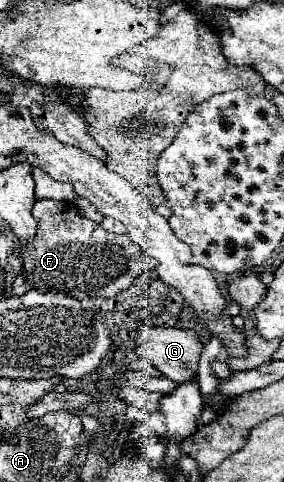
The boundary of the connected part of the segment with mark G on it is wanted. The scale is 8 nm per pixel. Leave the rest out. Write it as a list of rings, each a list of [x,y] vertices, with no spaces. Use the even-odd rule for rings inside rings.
[[[148,327],[146,329],[146,339],[142,339],[138,335],[138,353],[142,357],[146,357],[156,369],[160,369],[160,373],[176,383],[184,383],[188,379],[192,379],[196,375],[196,367],[198,367],[198,359],[200,359],[200,351],[204,347],[204,343],[198,339],[196,331],[190,329],[174,329],[174,327]]]

